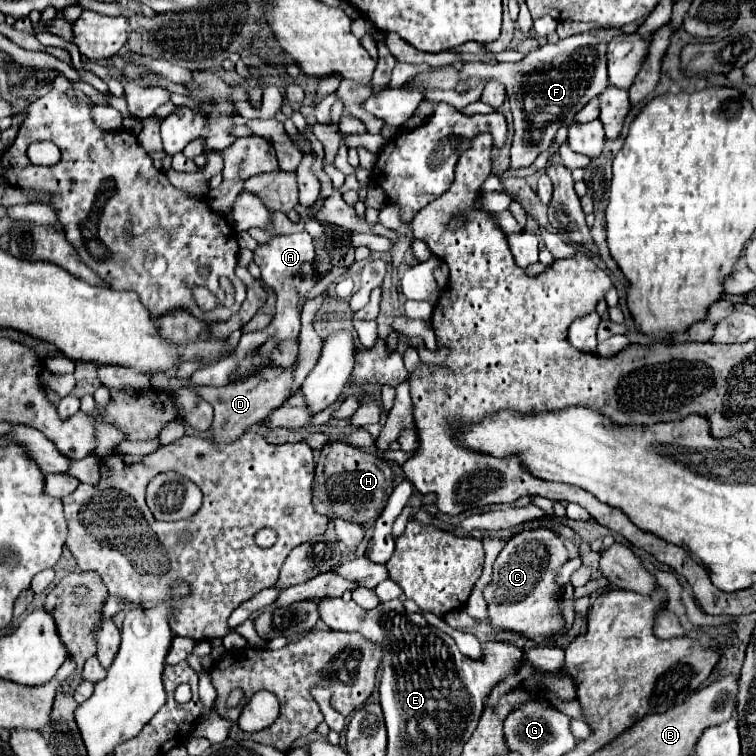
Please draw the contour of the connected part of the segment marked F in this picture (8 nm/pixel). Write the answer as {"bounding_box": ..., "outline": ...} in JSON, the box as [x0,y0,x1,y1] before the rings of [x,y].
{"bounding_box":[411,31,609,169],"outline":[[[595,31],[577,33],[567,39],[559,39],[555,45],[547,43],[517,63],[465,63],[461,73],[449,65],[435,69],[429,75],[417,75],[411,87],[455,89],[459,81],[475,87],[479,81],[487,83],[489,79],[505,85],[511,103],[515,135],[509,149],[510,169],[528,167],[539,153],[549,149],[561,125],[571,123],[579,109],[609,87],[607,43],[597,39]]]}

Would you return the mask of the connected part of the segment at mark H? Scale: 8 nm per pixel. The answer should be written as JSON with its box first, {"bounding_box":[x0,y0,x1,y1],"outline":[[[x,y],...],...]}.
{"bounding_box":[313,441,393,525],"outline":[[[341,441],[327,443],[323,447],[319,463],[317,463],[315,479],[325,483],[327,493],[341,493],[335,497],[335,503],[321,501],[315,495],[315,501],[313,501],[315,509],[319,513],[327,515],[329,519],[343,517],[343,519],[355,521],[359,525],[363,525],[367,521],[375,521],[379,517],[379,513],[383,511],[383,507],[387,505],[387,499],[393,491],[393,471],[391,471],[391,465],[387,461],[377,459],[375,455],[369,455],[369,453],[365,453],[357,447],[345,445]]]}

